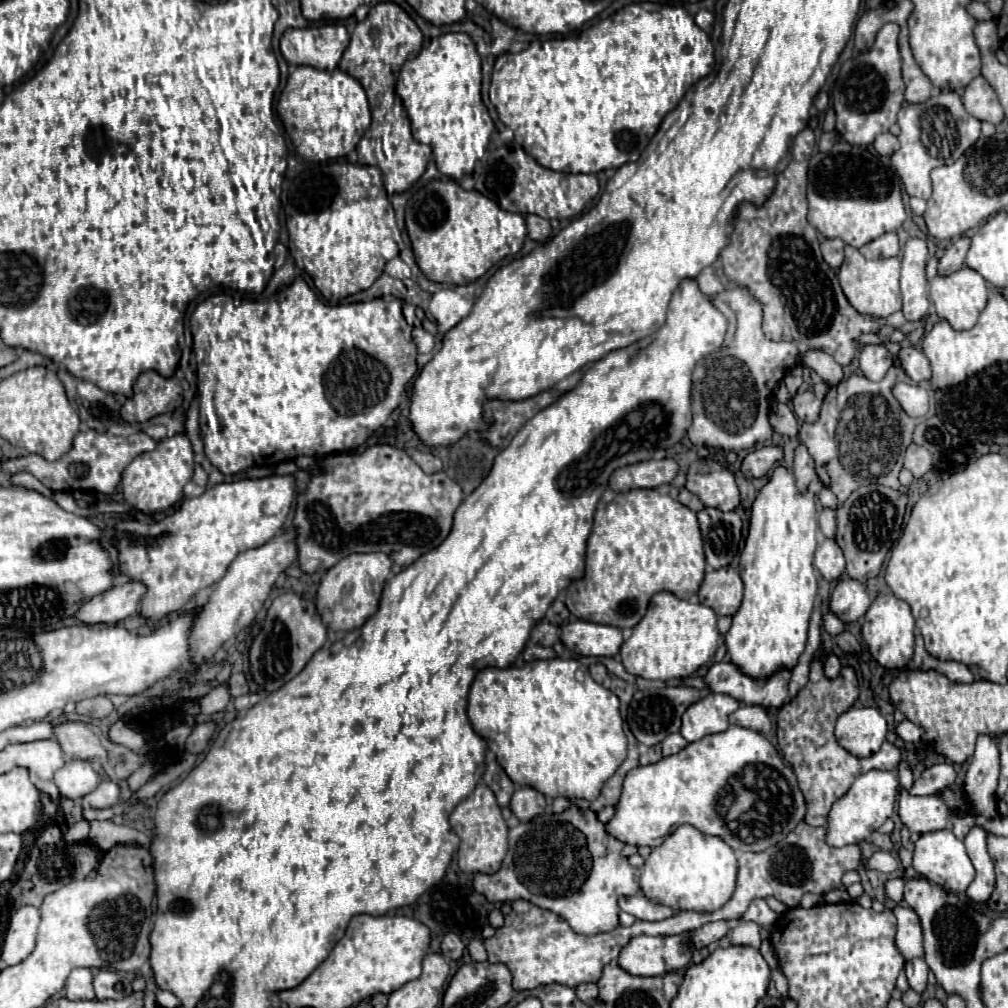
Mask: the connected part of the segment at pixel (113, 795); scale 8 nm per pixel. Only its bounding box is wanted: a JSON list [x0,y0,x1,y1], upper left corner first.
[81,781,119,809]

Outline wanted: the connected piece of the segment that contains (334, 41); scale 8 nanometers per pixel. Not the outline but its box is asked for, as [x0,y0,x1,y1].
[281,25,349,71]

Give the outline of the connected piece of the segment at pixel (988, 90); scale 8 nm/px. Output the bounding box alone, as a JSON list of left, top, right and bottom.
[963,75,1005,125]

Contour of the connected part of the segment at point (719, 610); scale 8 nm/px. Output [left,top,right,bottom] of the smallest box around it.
[699,567,743,615]

